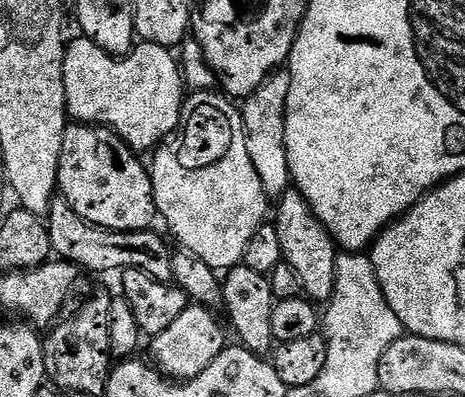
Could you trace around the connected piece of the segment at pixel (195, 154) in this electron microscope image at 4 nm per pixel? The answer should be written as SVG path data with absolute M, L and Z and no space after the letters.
M190 92L181 106L181 123L177 132L162 141L152 157L153 198L160 220L165 220L166 227L173 232L172 240L177 240L176 244L180 248L195 251L195 255L199 255L199 259L203 259L203 263L207 263L212 269L228 271L242 264L247 243L251 243L251 235L255 235L255 231L266 224L265 212L268 209L270 212L271 201L266 196L263 183L247 153L241 109L220 92Z

